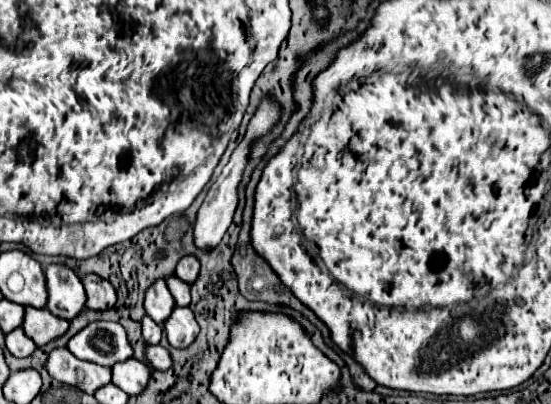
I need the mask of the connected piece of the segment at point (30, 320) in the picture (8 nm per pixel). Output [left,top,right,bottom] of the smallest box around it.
[23,309,69,347]

